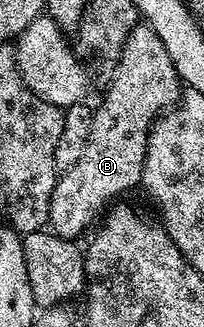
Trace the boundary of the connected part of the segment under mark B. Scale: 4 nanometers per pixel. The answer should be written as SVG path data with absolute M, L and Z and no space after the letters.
M138 24L129 32L115 62L116 75L100 107L97 105L93 109L90 140L86 140L82 157L78 164L63 171L56 179L48 226L60 238L79 239L79 234L101 217L104 202L111 203L116 200L111 198L141 185L152 123L161 111L180 101L182 83L179 72L174 68L174 60L170 60L170 52L166 52L166 44L162 44L146 24Z

